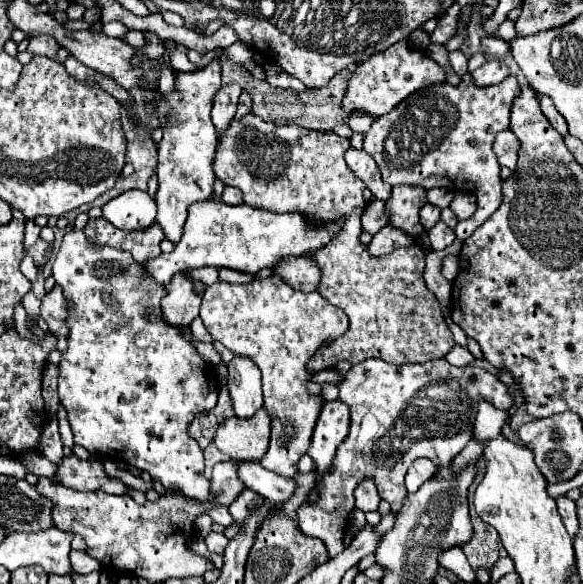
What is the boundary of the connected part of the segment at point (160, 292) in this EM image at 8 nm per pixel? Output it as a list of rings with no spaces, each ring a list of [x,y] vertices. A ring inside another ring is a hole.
[[[70,230],[64,234],[62,246],[56,254],[56,260],[52,264],[52,276],[56,278],[56,284],[62,286],[66,300],[72,304],[70,306],[70,318],[68,318],[68,326],[70,326],[70,336],[68,336],[68,350],[62,354],[62,362],[60,362],[60,380],[58,380],[58,394],[60,394],[60,402],[68,412],[68,422],[70,428],[74,432],[74,442],[78,446],[84,446],[90,454],[100,454],[106,460],[114,460],[114,462],[126,462],[138,470],[146,470],[152,480],[160,482],[168,492],[178,492],[184,498],[190,500],[198,500],[198,502],[210,502],[210,482],[204,478],[204,456],[202,456],[202,448],[198,446],[198,442],[188,434],[188,426],[192,424],[194,416],[206,410],[212,410],[216,406],[218,400],[218,380],[216,380],[216,372],[210,364],[206,364],[192,340],[192,332],[190,326],[172,326],[164,320],[162,316],[162,306],[160,300],[166,296],[168,288],[166,286],[158,286],[158,282],[154,282],[154,278],[144,270],[142,262],[136,262],[128,252],[122,252],[118,248],[110,248],[110,246],[96,246],[94,242],[90,242],[86,238],[86,234],[82,230]]]

